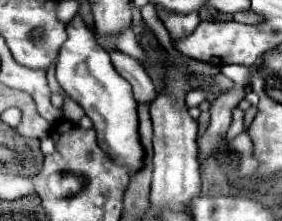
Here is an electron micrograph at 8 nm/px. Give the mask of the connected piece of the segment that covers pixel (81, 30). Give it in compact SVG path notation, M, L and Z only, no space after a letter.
M72 18L66 26L66 34L68 40L60 48L56 80L94 122L100 148L108 152L114 158L114 162L120 162L122 166L130 168L130 174L134 174L144 166L144 148L138 136L138 112L130 84L126 84L126 80L120 78L120 74L116 74L108 52L102 50L102 46L94 40L94 34L82 22L82 18Z

